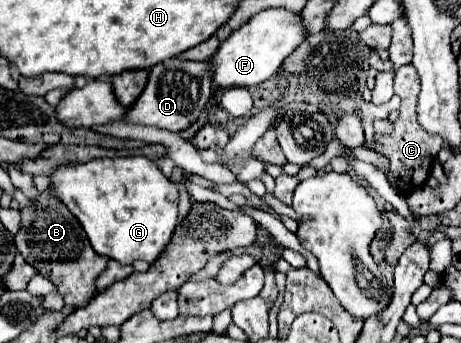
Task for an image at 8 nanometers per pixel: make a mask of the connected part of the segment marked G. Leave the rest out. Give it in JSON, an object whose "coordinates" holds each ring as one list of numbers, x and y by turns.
{"coordinates":[[147,156,69,162,57,166,49,180,51,194,81,222,93,250,121,264,131,264,137,258,151,264,177,226,177,186]]}

